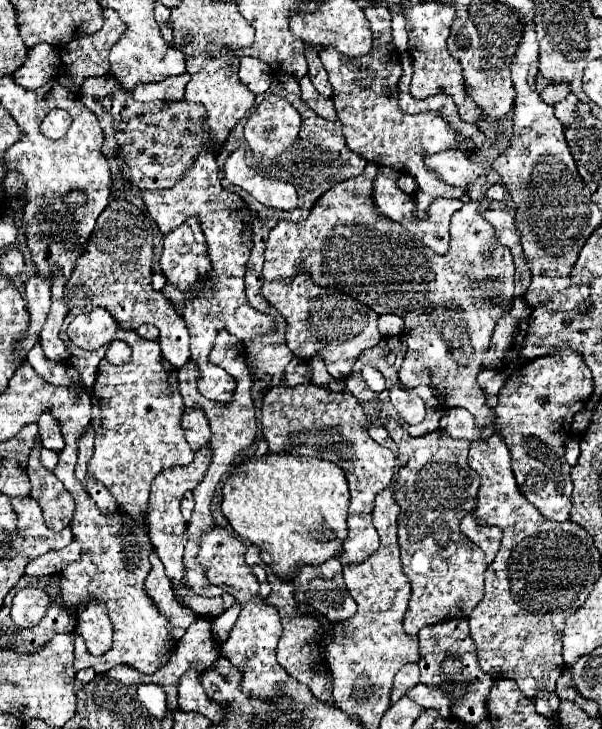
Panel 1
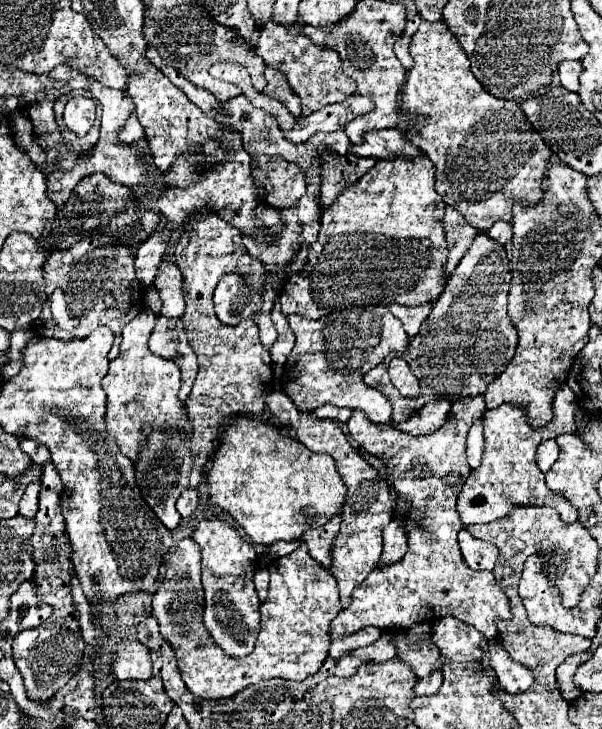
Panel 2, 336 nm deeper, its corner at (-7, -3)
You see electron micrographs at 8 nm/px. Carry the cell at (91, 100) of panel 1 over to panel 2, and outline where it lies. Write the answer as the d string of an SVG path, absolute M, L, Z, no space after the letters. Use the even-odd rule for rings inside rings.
M131 114L131 118L127 120L125 128L121 130L121 142L125 144L131 144L131 142L137 142L143 138L143 130L141 130L141 124L137 122L137 116Z

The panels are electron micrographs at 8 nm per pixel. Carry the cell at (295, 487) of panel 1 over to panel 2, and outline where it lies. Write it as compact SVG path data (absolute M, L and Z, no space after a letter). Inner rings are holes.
M245 416L235 418L223 432L207 472L207 486L211 502L229 512L257 546L271 546L279 540L291 542L301 538L309 526L323 526L329 518L333 518L333 514L339 514L345 500L345 484L341 482L329 454L315 454L295 438L281 434L273 424Z

